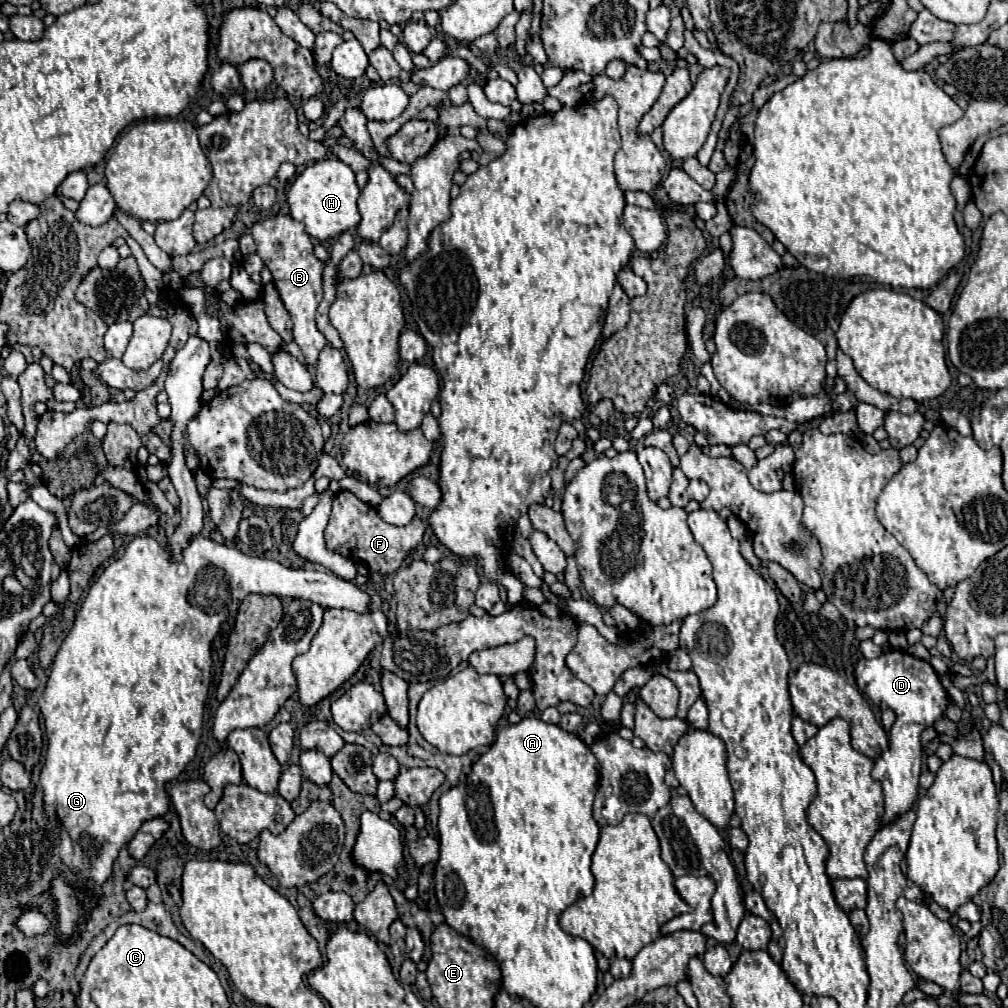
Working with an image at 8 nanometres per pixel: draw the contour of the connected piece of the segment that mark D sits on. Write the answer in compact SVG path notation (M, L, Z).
M903 650L885 652L873 660L861 658L855 666L855 680L859 690L875 706L879 706L881 710L889 708L895 712L895 724L889 730L889 746L873 758L875 768L871 772L871 776L883 784L885 792L885 814L881 818L883 826L913 806L917 798L913 768L921 768L923 764L921 732L925 728L931 728L939 718L945 716L951 698L945 686L941 684L935 668L929 662L915 658Z

